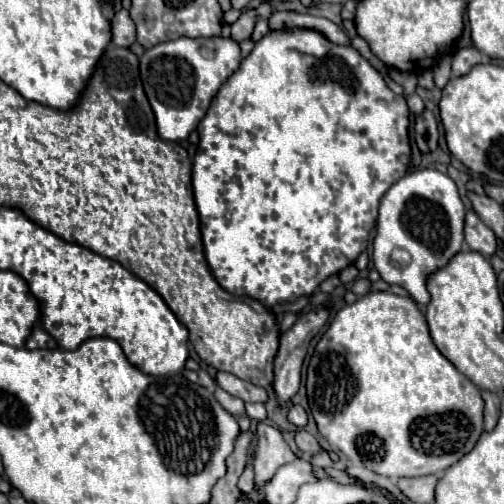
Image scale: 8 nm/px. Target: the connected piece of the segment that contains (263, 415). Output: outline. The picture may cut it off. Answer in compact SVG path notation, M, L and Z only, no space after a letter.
M255 402L255 404L245 404L245 408L247 408L247 414L249 414L249 418L253 418L253 420L267 420L267 410L265 410L265 406L263 404L259 404L259 402Z

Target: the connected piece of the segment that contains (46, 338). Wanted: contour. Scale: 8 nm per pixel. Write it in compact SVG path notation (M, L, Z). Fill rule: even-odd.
M35 326L31 336L27 338L27 344L25 344L27 350L37 350L37 348L57 348L57 342L41 328L41 326Z

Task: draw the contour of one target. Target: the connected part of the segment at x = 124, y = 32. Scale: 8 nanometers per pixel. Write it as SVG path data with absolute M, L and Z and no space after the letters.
M119 10L113 16L111 28L113 28L113 44L115 46L129 48L137 40L137 30L135 30L135 24L133 24L133 20L131 20L127 10Z

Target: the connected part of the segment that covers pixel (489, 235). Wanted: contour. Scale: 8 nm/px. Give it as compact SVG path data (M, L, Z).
M473 210L465 216L465 244L469 250L481 252L487 258L497 252L497 236L493 236L493 230L485 226Z

